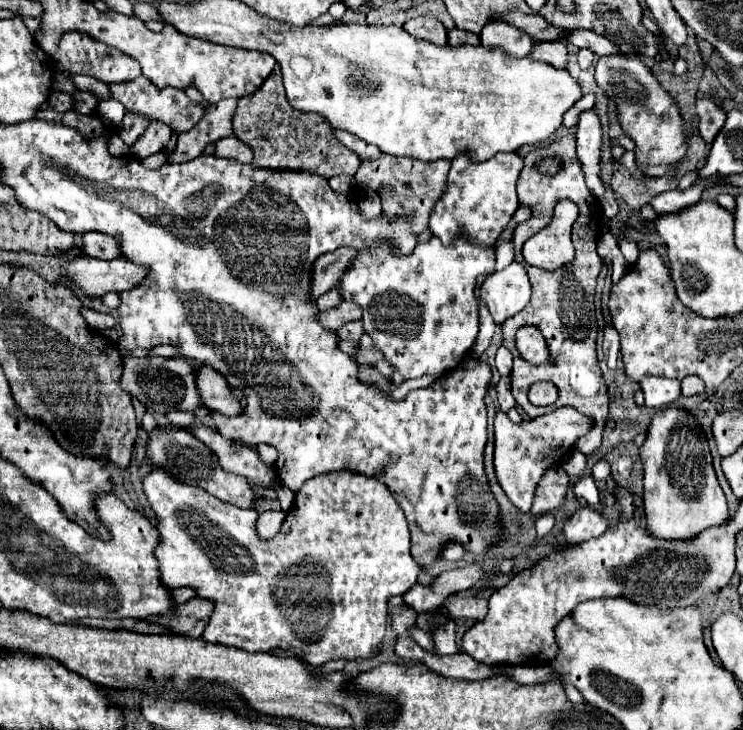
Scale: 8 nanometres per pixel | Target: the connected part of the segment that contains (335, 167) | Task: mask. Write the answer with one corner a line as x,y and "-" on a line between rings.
275,66
273,74
261,84
255,94
239,100
233,116
233,130
239,140
253,148
255,156
251,164
257,168
307,170
323,178
333,178
339,174
355,176
357,166
361,166
357,154
333,136
333,128
325,118
319,114
303,114
289,106
279,66

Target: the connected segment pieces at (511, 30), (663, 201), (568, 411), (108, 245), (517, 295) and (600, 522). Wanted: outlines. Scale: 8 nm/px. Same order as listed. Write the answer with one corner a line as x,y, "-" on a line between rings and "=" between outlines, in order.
488,22
480,33
480,41
485,48
501,46
509,56
523,58
531,54
533,40
523,30
509,26
507,22
=
709,178
705,180
701,186
691,186
689,190
685,192
679,192
679,190
669,190
669,192
663,192
659,194
657,198
651,200
651,206
655,208
657,214
673,214
673,212
681,212
693,204
697,204
697,196
701,194
703,188
709,186
709,182
713,182
715,178
=
557,408
549,414
543,414
527,422
511,422
503,410
497,412
495,416
495,474
507,498
521,512
529,512
535,486
541,474
549,466
559,464
559,460
563,460
569,448
573,448
575,440
589,432
591,424
593,422
589,422
589,418
585,418
573,408
=
87,232
83,234
83,244
87,256
91,258
99,258
99,260
121,258
121,248
117,246
117,240
113,236
101,232
=
513,261
501,272
493,272
481,284
481,300
497,324
515,316
529,302
531,284
525,267
=
583,506
579,508
563,526
561,534
565,536
567,544
581,544
589,538
597,538
607,530
607,520
593,508

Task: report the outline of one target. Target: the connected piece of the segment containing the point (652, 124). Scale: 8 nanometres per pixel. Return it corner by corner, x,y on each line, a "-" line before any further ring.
609,56
599,58
595,64
597,86
617,102
617,120
625,136
635,142
637,166
659,166
679,162
687,152
687,134
683,116
671,94
657,82
651,70
639,58

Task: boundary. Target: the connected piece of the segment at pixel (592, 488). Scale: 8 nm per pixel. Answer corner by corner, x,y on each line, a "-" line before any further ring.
581,476
573,484
573,494
577,496
577,500
585,500
589,506
595,506
599,502
599,490
591,476

